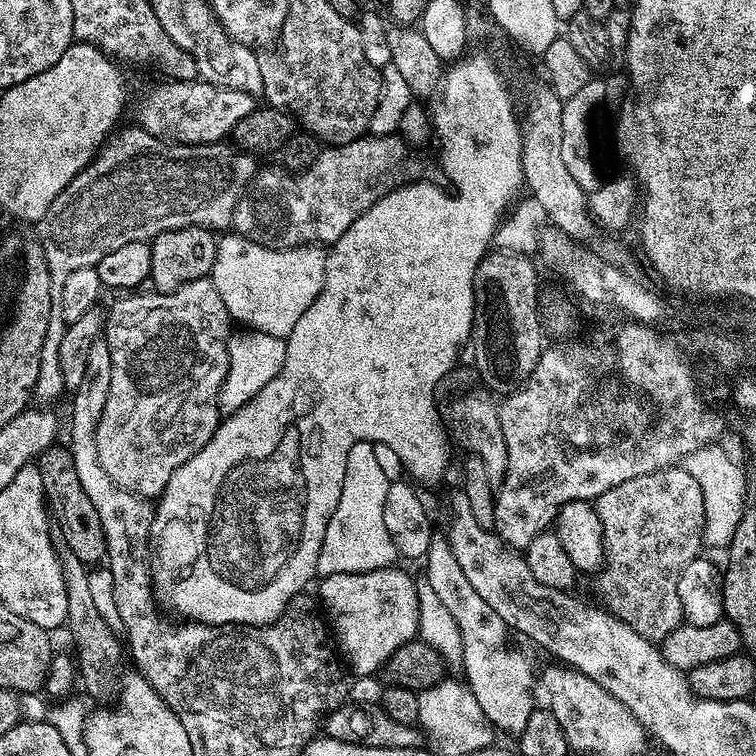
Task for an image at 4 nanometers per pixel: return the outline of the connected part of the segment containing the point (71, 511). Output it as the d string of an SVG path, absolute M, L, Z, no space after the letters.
M53 446L41 452L38 467L42 474L44 499L51 519L62 530L70 550L78 554L78 558L89 566L103 561L106 556L106 538L102 534L102 522L98 522L98 513L86 498L86 490L82 490L82 482L78 482L78 470L74 470L72 449L68 446Z

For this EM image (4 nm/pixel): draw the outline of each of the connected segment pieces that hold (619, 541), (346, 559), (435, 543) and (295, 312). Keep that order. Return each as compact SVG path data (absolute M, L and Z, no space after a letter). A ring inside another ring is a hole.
M673 466L663 472L630 478L630 482L606 490L606 494L596 497L594 507L602 522L604 539L604 567L598 573L603 607L642 634L642 638L653 642L664 640L666 634L685 623L682 602L678 602L678 578L689 562L701 555L705 511L698 482L682 466Z
M370 442L350 446L342 494L326 526L326 538L322 538L322 550L318 554L316 570L321 577L373 572L379 568L391 568L397 563L398 555L382 516L390 476L376 452L379 452L377 445Z
M438 532L433 533L429 550L424 557L424 571L428 574L433 591L437 593L441 603L454 618L459 630L461 644L463 645L462 672L466 674L464 678L468 689L476 698L489 723L497 731L504 730L512 736L519 736L522 730L526 728L530 714L536 709L536 702L534 702L532 694L534 676L527 658L520 651L510 648L508 644L509 628L502 621L502 618L475 593L474 586L467 581L466 574L463 573L462 566L455 558L445 535Z
M221 235L216 242L214 266L210 278L218 290L218 298L222 298L229 317L235 323L236 320L240 323L237 325L253 332L288 337L294 330L294 326L298 326L298 318L302 318L302 314L306 314L306 310L310 310L314 298L318 298L318 294L322 290L322 282L326 278L327 251L320 246L267 248L242 235L231 235Z

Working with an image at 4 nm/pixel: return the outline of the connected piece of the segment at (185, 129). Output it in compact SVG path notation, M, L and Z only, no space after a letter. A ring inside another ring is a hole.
M200 78L172 80L152 88L136 112L135 123L154 138L178 144L218 144L231 137L234 126L258 106L255 96L241 90L215 88Z

